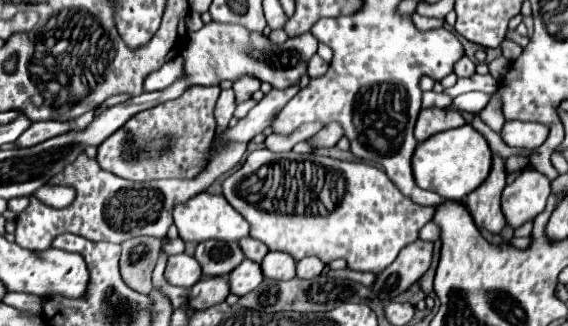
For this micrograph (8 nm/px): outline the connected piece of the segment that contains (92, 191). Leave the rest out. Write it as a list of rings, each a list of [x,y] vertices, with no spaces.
[[[228,144],[218,148],[218,154],[208,162],[208,166],[192,180],[152,180],[152,182],[130,182],[114,176],[98,166],[96,160],[90,160],[86,154],[78,156],[78,160],[66,166],[64,172],[56,174],[50,184],[68,184],[76,188],[76,200],[62,208],[50,208],[42,204],[38,198],[30,198],[28,208],[16,220],[16,244],[26,250],[48,250],[58,234],[78,234],[88,240],[104,240],[122,244],[136,236],[154,236],[164,238],[168,228],[172,226],[172,210],[174,206],[194,198],[200,192],[206,192],[216,178],[224,172],[232,170],[244,156],[246,144]]]

